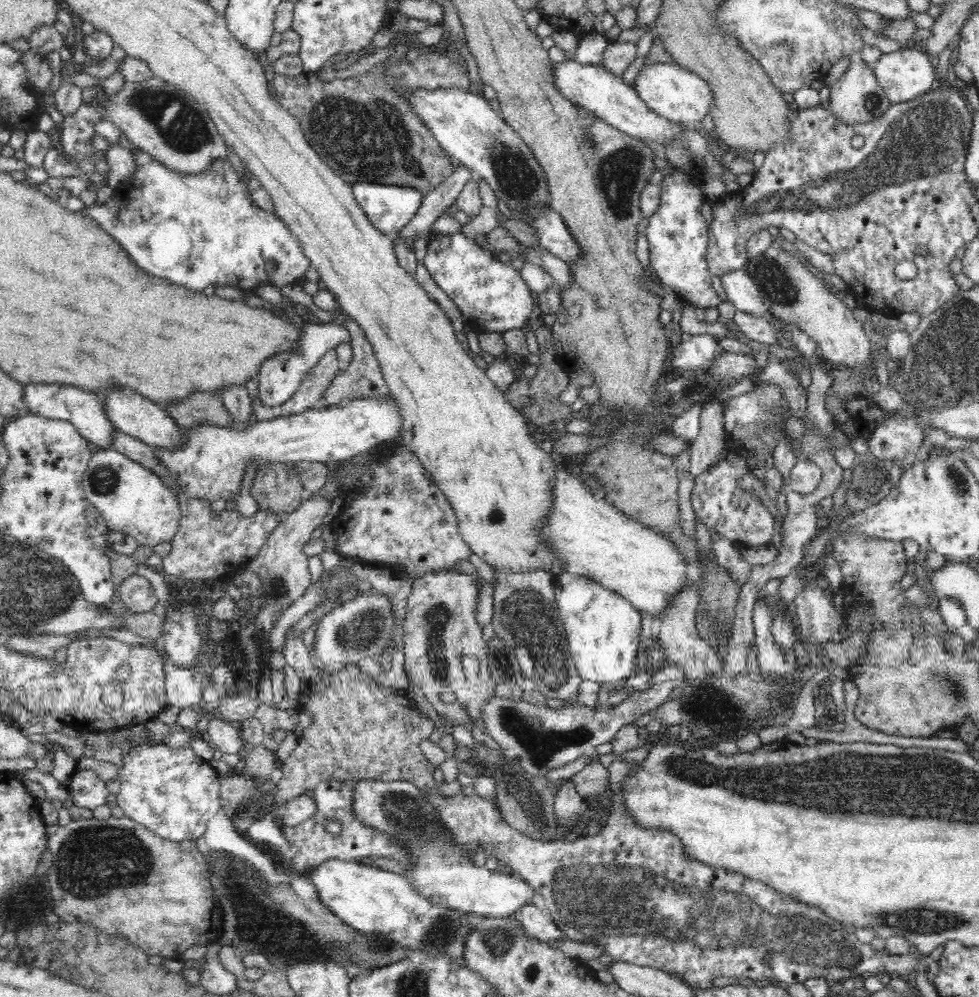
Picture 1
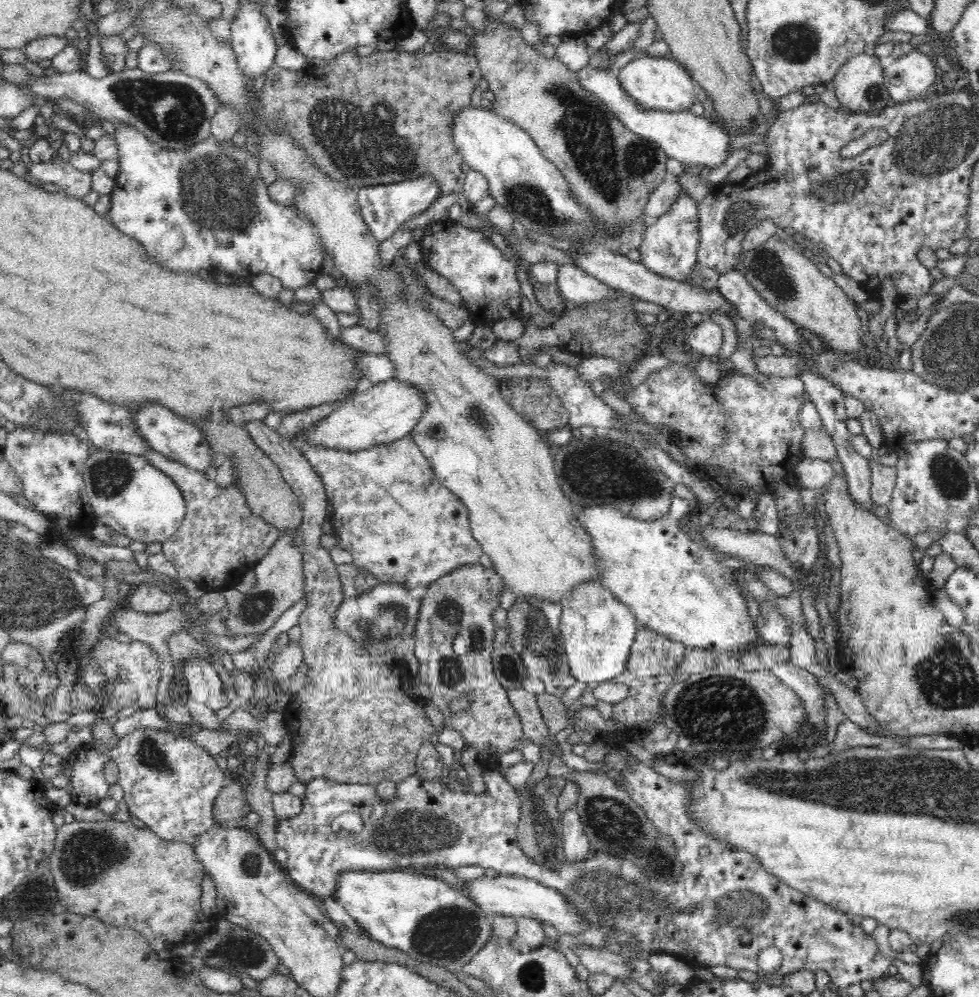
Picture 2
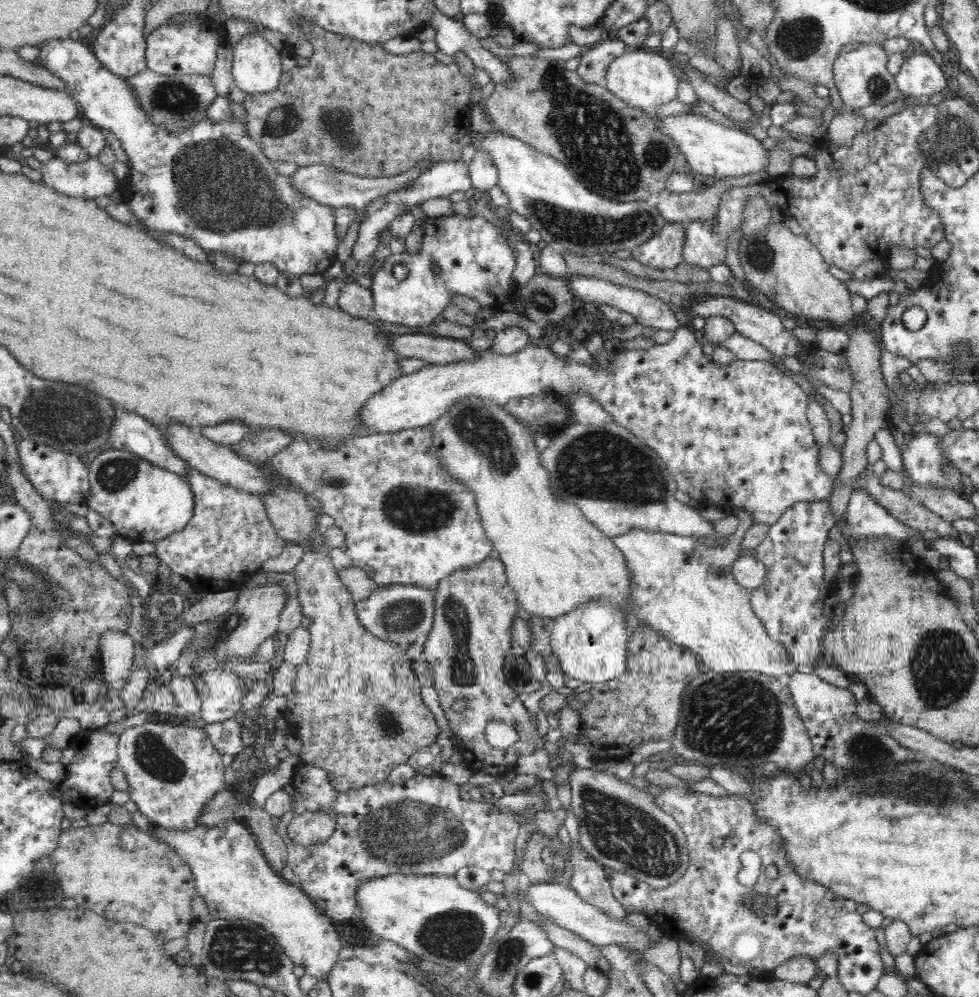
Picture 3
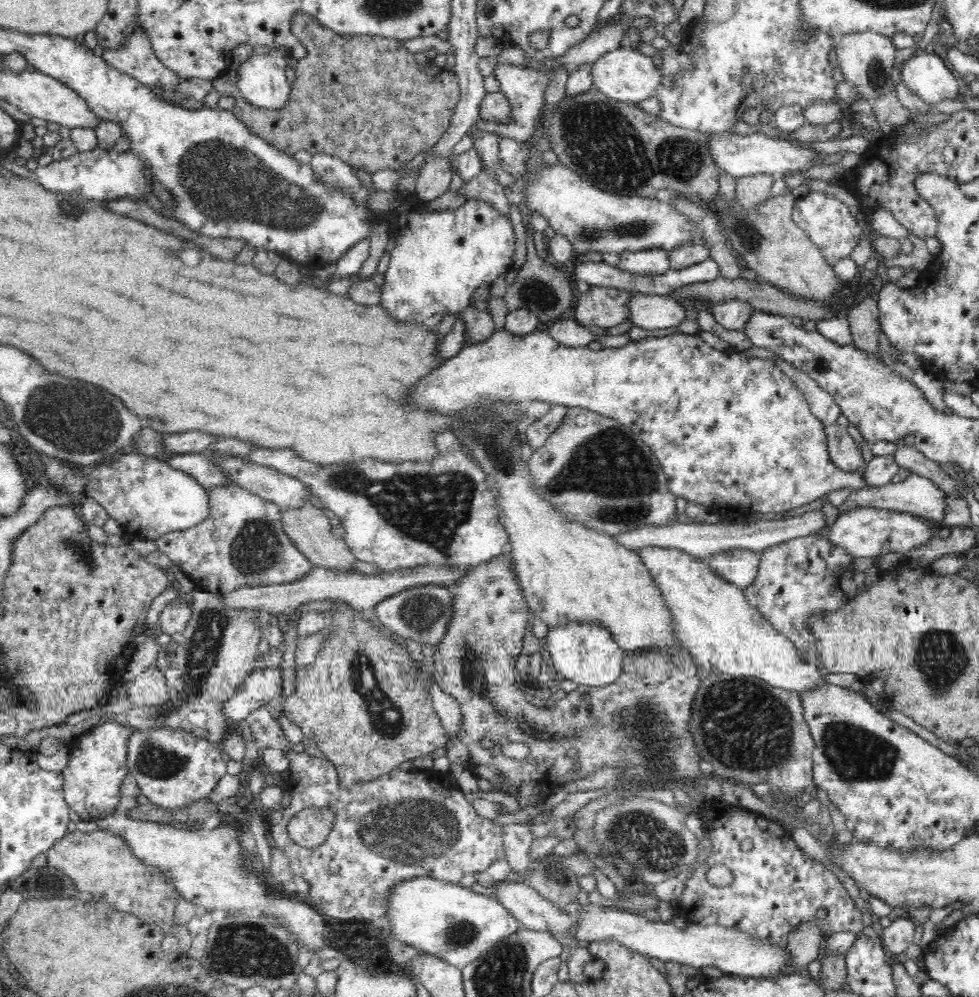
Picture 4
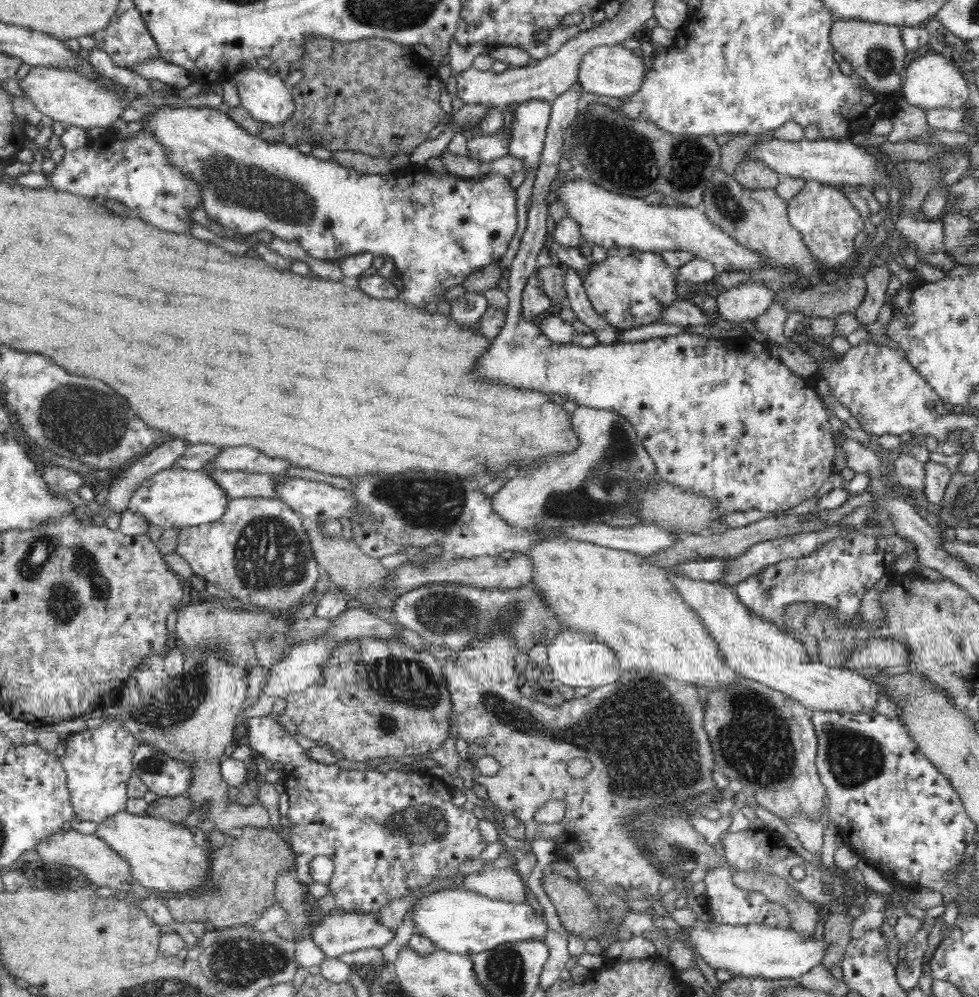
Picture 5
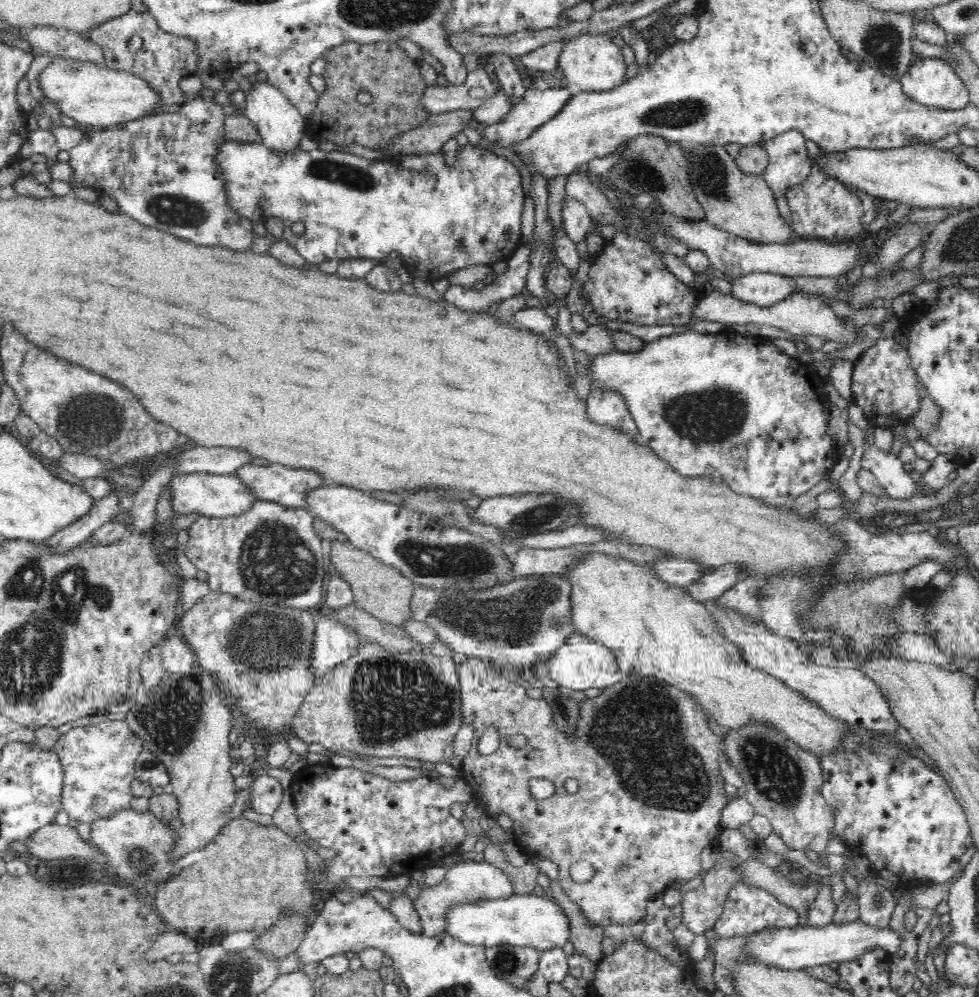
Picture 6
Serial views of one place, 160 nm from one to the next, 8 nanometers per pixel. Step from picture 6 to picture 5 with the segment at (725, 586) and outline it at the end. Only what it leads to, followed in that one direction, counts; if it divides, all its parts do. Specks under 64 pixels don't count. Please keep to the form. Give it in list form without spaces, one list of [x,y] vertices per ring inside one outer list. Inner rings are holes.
[[[833,527],[822,533],[801,533],[795,536],[781,537],[756,544],[746,550],[746,552],[743,552],[737,559],[727,561],[725,564],[725,573],[718,581],[724,586],[736,587],[739,582],[744,582],[748,576],[758,574],[766,565],[776,564],[790,558],[797,559],[808,556],[820,546],[824,546],[824,543],[828,542],[829,539],[838,538],[838,536],[847,531],[850,531],[850,529],[838,529]]]

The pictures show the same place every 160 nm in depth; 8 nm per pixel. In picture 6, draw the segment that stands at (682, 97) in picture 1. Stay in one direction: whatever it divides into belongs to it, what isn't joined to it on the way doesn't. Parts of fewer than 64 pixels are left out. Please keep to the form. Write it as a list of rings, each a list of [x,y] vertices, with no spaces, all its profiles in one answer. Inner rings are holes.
[[[580,34],[568,39],[559,57],[558,66],[562,77],[578,91],[605,91],[616,88],[626,81],[627,65],[621,50],[610,36]]]

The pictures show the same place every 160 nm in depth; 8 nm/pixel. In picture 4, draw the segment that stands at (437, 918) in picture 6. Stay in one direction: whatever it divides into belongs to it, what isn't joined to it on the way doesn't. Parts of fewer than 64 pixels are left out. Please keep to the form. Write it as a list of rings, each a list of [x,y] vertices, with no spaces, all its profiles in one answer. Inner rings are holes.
[[[502,879],[496,884],[496,898],[512,915],[518,918],[523,928],[546,931],[550,934],[566,934],[574,918],[561,911],[551,900],[543,897],[527,881],[508,882]]]

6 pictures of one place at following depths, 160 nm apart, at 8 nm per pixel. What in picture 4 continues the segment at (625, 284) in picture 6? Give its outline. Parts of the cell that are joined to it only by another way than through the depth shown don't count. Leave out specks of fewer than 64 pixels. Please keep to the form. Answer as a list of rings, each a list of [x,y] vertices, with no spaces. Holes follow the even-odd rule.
[[[662,249],[624,251],[620,253],[620,260],[615,268],[636,277],[660,277],[671,268],[667,254],[668,251]],[[591,286],[586,293],[577,292],[574,304],[576,308],[575,319],[586,328],[591,325],[608,329],[611,326],[620,326],[620,324],[624,324],[628,320],[632,321],[631,302],[640,294],[640,291],[630,287]]]

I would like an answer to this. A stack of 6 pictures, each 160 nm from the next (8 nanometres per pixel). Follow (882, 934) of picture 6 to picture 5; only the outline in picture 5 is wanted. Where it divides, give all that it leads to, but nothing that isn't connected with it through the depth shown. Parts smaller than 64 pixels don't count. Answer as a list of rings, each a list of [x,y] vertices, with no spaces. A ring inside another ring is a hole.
[[[700,921],[688,932],[682,931],[685,945],[687,940],[695,947],[702,960],[715,970],[724,969],[740,977],[761,976],[768,979],[798,980],[812,968],[823,964],[831,950],[826,938],[818,939],[788,927],[749,924],[746,926],[719,925]]]

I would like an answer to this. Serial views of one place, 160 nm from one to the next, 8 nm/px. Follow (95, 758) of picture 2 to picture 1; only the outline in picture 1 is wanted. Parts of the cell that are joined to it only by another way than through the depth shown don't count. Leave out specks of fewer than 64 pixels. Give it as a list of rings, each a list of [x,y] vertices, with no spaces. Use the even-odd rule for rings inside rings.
[[[78,768],[71,776],[69,794],[76,807],[94,809],[102,804],[107,804],[109,795],[106,781],[101,779],[95,770]]]

